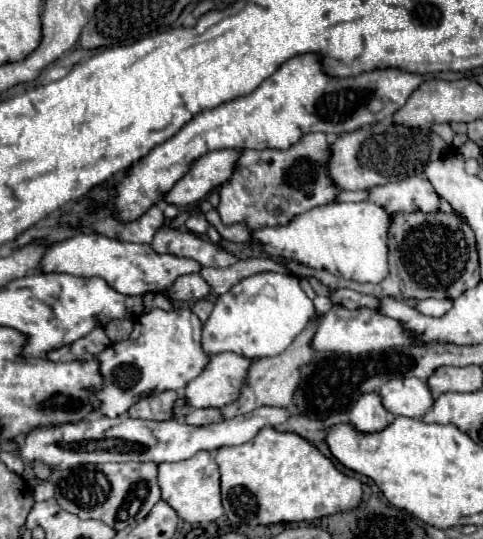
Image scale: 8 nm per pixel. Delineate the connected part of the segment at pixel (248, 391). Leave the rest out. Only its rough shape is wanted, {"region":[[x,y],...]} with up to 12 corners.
{"region":[[312,322],[286,352],[250,364],[226,420],[260,406],[286,408],[300,366],[314,358]]}

